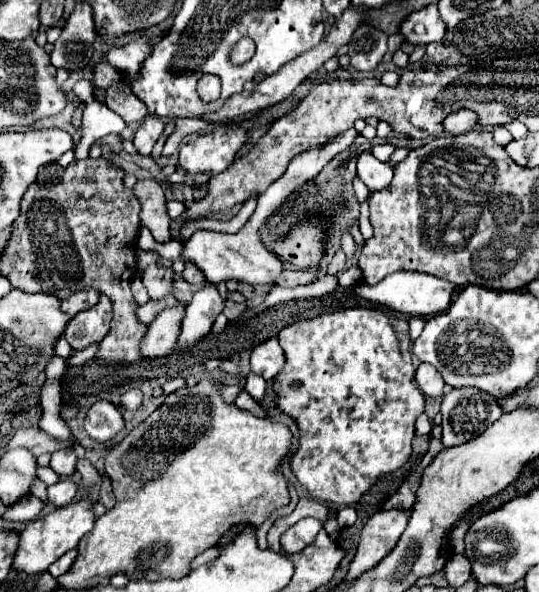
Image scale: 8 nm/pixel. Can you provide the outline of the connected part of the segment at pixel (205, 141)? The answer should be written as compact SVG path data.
M215 127L191 143L181 145L179 165L189 173L207 171L217 175L225 171L235 159L241 145L247 141L247 133L239 127Z

